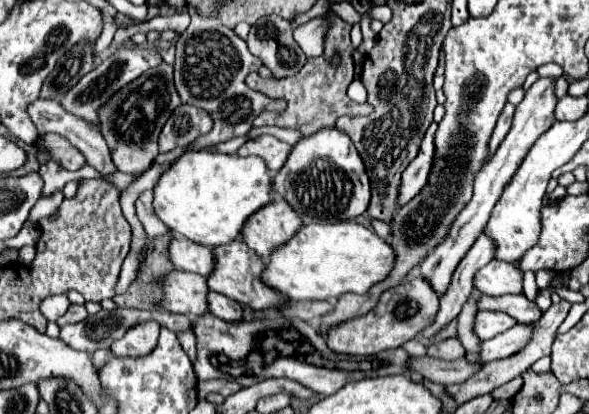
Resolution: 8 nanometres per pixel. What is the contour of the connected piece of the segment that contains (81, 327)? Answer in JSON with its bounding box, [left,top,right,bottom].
[61,309,191,353]

